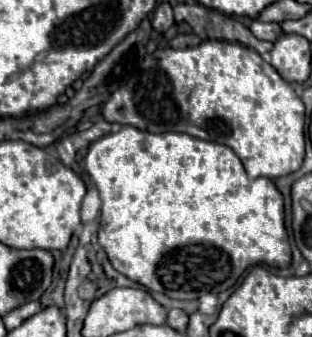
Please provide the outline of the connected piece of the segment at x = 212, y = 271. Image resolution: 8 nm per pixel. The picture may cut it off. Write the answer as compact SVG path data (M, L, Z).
M125 125L117 133L109 133L89 145L89 151L85 155L85 171L93 179L99 197L101 199L101 220L99 227L99 245L105 249L105 253L111 261L111 265L125 277L137 281L139 285L147 287L149 291L159 291L171 299L199 299L205 293L221 293L231 289L239 277L245 273L245 269L251 265L269 265L277 269L285 269L291 263L291 247L289 237L285 231L285 219L283 219L283 197L273 185L271 179L259 177L249 181L239 157L225 145L203 141L197 137L191 137L187 133L147 133L137 127Z

